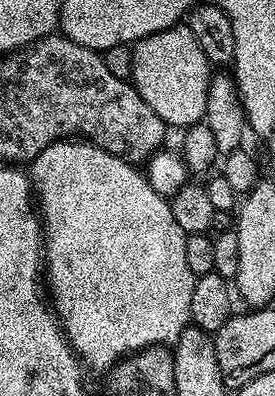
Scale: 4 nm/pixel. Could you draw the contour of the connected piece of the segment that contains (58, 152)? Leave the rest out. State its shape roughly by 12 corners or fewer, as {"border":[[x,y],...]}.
{"border":[[88,141],[28,164],[43,279],[105,373],[176,343],[197,276],[169,199]]}

